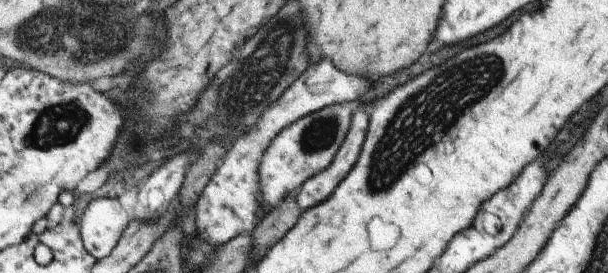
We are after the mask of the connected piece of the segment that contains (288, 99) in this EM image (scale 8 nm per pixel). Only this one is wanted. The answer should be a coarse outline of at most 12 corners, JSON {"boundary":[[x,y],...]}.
{"boundary":[[328,58],[304,72],[222,157],[195,202],[211,245],[265,217],[258,167],[272,139],[304,115],[355,103],[374,78]]}

